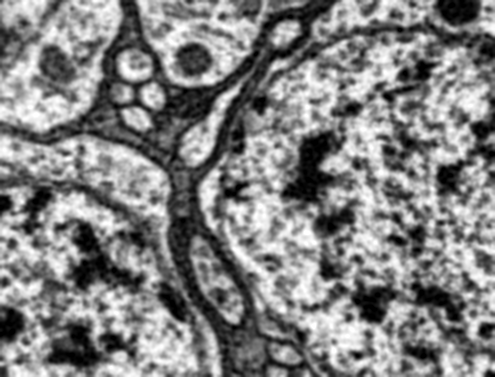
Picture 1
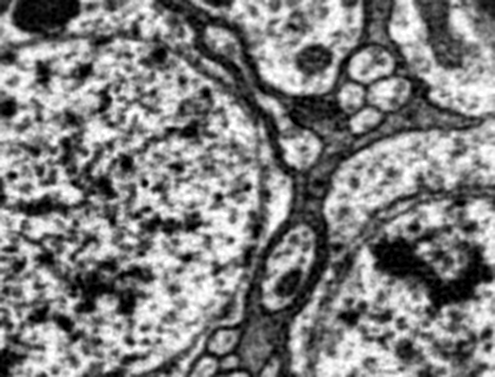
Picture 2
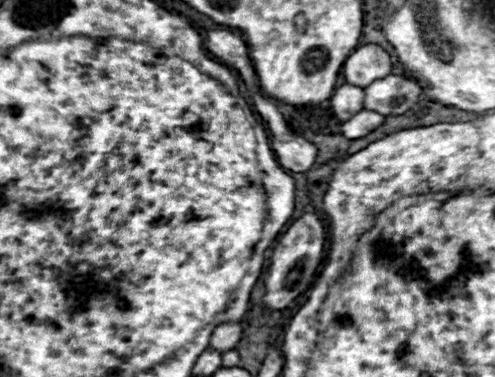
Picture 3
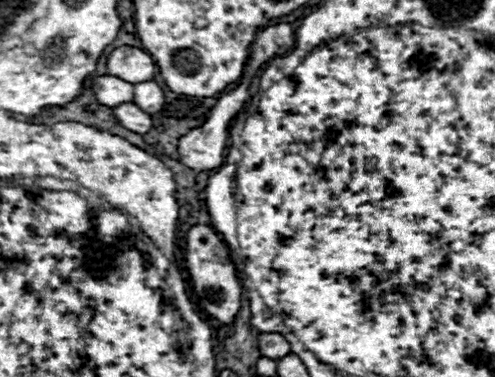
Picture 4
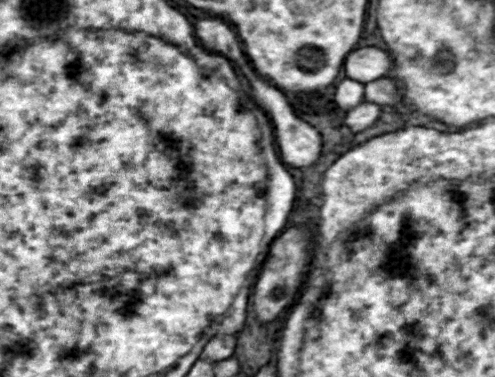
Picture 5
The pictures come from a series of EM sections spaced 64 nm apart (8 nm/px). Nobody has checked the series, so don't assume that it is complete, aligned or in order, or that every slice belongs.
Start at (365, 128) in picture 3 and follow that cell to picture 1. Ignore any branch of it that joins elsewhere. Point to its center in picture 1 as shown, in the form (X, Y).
(132, 116)

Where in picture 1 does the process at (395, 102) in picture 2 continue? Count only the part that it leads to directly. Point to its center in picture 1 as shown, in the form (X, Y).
(119, 94)

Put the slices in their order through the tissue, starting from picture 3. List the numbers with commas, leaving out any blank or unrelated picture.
3, 2, 4, 5, 1

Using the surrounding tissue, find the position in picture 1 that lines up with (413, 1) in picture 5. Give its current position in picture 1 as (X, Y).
(83, 0)

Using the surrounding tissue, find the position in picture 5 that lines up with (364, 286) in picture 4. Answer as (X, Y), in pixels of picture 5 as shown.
(132, 284)

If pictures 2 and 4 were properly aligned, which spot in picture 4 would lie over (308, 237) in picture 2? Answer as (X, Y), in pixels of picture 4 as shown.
(190, 237)

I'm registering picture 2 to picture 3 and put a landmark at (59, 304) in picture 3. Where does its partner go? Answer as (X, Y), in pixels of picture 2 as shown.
(67, 301)

